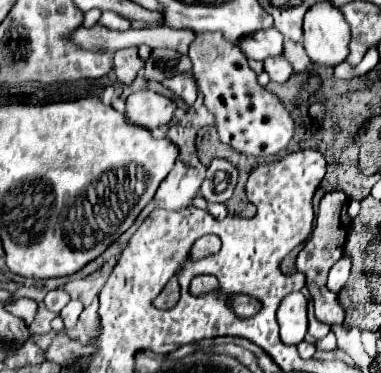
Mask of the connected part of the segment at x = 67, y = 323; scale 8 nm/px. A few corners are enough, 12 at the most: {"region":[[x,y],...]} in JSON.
{"region":[[70,301],[60,313],[64,329],[76,325],[82,303]]}

